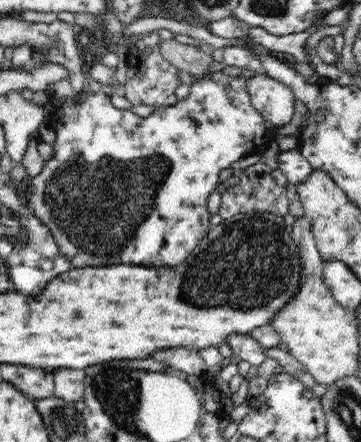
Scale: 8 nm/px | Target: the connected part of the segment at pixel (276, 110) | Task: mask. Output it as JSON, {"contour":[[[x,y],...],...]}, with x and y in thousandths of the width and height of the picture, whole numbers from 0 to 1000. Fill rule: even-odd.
{"contour":[[[715,163],[712,172],[704,165],[684,167],[684,204],[698,238],[753,292],[765,294],[770,287],[784,287],[806,276],[820,217],[792,190]]]}

